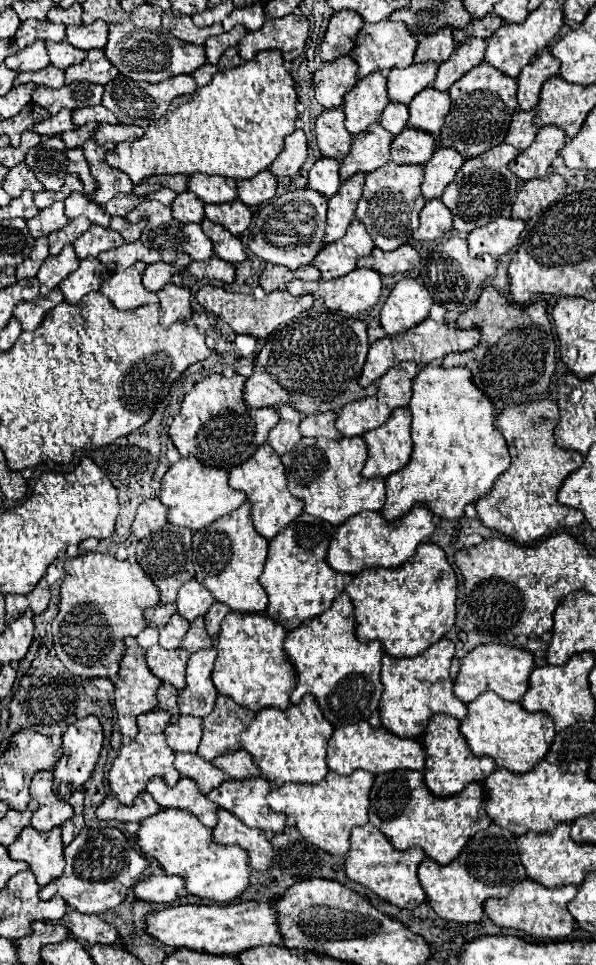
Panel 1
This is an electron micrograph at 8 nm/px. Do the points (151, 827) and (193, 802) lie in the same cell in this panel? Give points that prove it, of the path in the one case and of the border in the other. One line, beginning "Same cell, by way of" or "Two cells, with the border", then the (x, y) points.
Two cells, with the border (161, 809), (175, 808), (187, 810), (190, 814), (196, 816), (204, 826), (212, 829)

